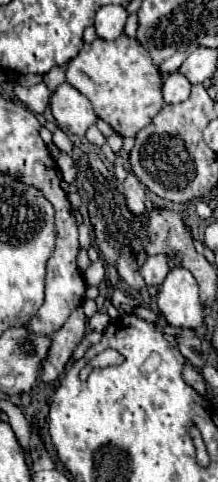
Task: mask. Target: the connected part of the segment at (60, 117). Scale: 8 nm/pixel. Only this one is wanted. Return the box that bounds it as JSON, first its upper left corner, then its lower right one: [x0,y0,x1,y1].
[50,84,98,136]

